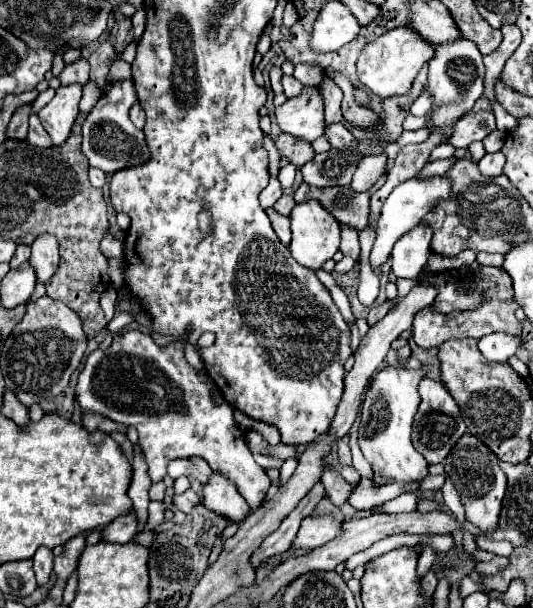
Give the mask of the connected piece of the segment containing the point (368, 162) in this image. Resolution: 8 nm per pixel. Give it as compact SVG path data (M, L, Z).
M387 155L385 157L365 157L359 163L349 187L353 191L369 191L377 183L377 179L385 173L385 161L387 161Z

